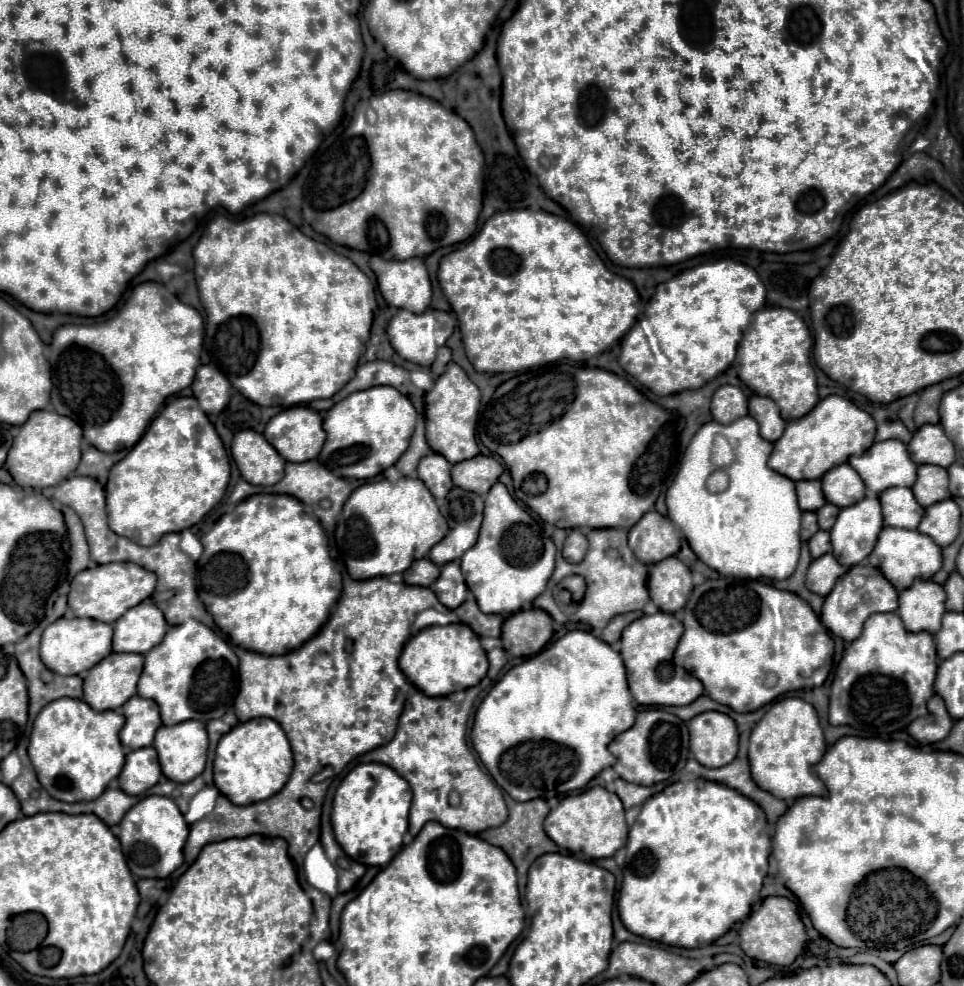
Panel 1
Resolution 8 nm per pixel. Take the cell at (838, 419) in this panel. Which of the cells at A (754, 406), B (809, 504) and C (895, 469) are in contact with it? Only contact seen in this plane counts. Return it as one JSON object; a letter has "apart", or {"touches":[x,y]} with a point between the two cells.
{"A":{"touches":[782,433]},"B":{"touches":[808,479]},"C":{"touches":[861,453]}}

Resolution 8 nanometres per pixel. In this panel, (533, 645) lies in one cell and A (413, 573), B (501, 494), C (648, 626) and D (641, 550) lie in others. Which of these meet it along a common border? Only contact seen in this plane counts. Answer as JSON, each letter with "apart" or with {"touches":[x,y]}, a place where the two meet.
{"A":"apart","B":{"touches":[519,610]},"C":"apart","D":"apart"}

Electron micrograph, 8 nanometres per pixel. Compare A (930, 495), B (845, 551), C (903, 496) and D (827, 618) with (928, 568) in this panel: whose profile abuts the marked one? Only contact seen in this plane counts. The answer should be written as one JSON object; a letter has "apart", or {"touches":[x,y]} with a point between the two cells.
{"A":"apart","B":{"touches":[875,543]},"C":{"touches":[900,527]},"D":{"touches":[882,574]}}

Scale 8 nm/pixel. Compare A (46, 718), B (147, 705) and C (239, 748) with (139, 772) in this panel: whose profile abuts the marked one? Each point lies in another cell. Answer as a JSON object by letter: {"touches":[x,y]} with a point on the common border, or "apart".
{"A":{"touches":[122,766]},"B":{"touches":[140,747]},"C":"apart"}

